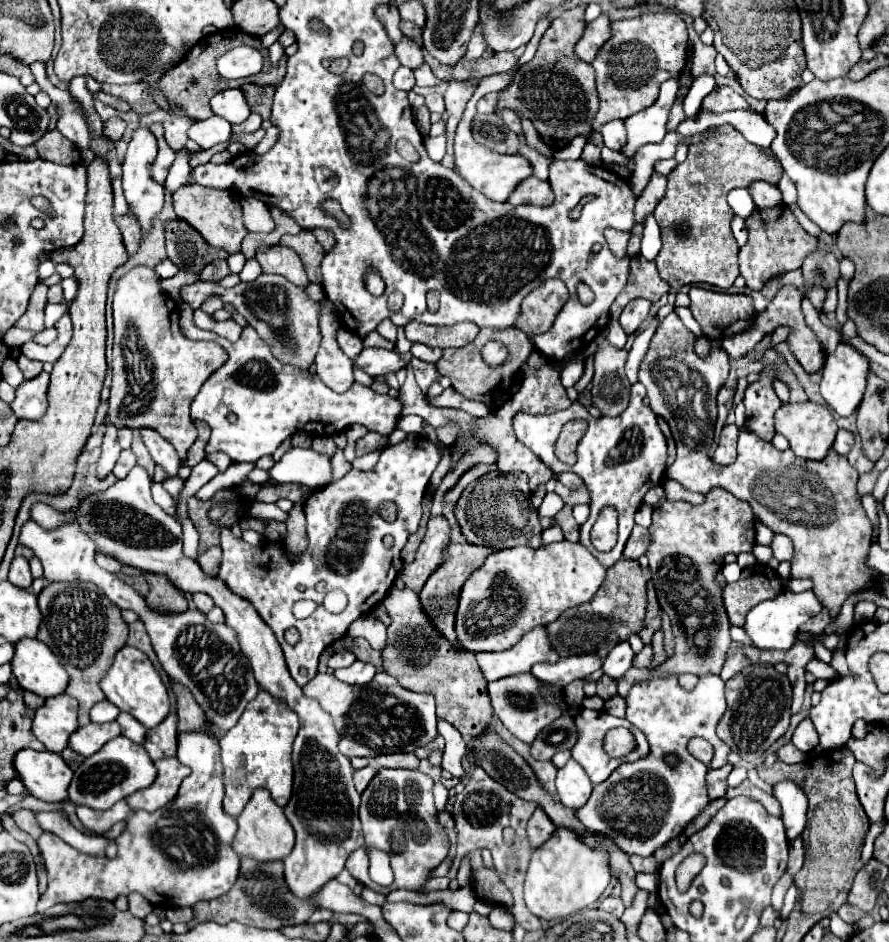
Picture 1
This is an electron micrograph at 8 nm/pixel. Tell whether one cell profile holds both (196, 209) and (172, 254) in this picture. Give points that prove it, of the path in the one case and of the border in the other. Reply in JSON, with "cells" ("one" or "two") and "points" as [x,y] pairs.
{"cells":"two","points":[[175,216],[178,219],[185,220],[186,223],[190,224],[190,227],[200,232],[201,236],[211,246],[222,248],[230,255]]}

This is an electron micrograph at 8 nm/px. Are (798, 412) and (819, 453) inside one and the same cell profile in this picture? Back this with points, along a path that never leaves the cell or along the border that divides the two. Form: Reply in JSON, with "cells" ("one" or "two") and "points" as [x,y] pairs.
{"cells":"one","points":[[808,435]]}

